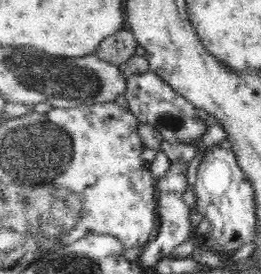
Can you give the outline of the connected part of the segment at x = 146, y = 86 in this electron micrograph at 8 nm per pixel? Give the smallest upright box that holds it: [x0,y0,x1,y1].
[122,70,207,144]

